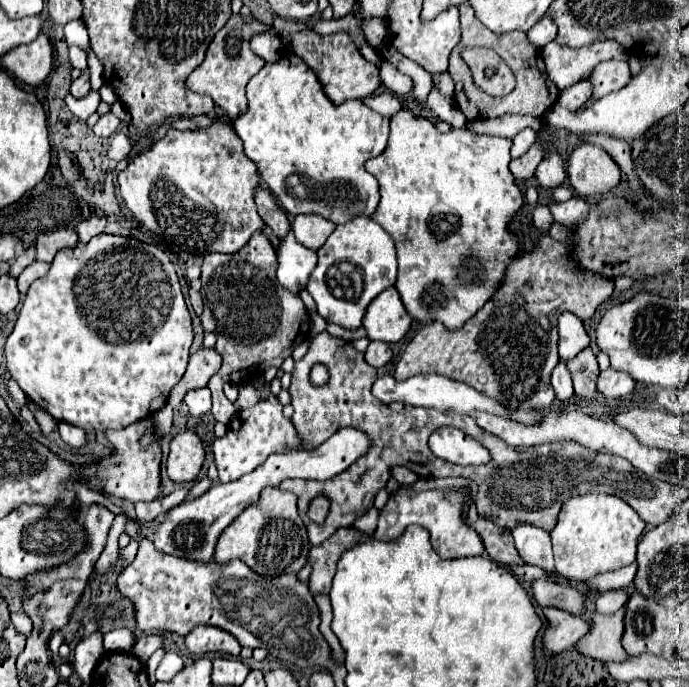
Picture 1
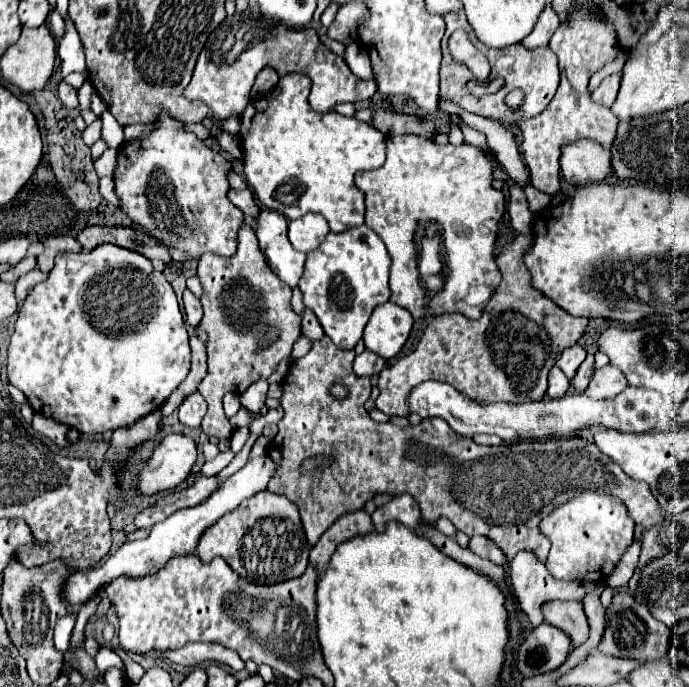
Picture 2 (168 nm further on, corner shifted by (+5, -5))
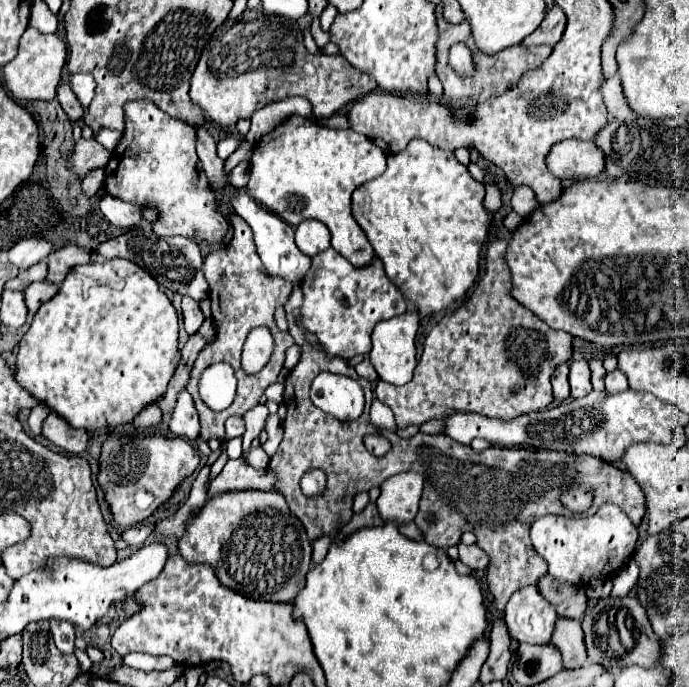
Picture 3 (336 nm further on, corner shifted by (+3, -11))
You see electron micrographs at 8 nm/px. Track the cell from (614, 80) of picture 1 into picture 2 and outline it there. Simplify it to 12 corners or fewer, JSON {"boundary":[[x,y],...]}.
{"boundary":[[622,73],[608,75],[592,93],[596,103],[610,107],[618,95]]}

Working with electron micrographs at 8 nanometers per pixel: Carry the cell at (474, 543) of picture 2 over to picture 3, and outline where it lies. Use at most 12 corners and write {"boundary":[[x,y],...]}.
{"boundary":[[458,543],[460,561],[470,569],[486,569],[488,557],[478,545]]}

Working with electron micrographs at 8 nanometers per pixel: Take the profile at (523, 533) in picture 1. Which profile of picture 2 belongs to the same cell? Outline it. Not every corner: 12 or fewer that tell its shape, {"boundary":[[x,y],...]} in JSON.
{"boundary":[[516,553],[510,565],[514,595],[530,623],[542,623],[540,605],[582,601],[608,583],[556,581],[534,553]]}

